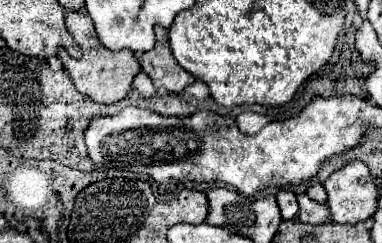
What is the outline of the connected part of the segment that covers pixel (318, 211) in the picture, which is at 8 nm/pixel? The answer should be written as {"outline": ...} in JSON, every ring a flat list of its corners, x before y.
{"outline":[[304,192,296,194,300,210,298,210,298,220,308,222,308,224,320,224,320,222,330,222,330,212,326,206,312,202]]}

